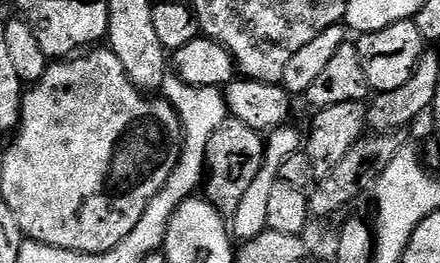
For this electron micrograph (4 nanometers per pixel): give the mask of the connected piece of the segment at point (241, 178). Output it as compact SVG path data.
M232 118L225 119L206 148L203 196L222 216L232 218L243 194L251 188L251 182L259 174L265 158L266 137L262 133L251 130L244 122Z

